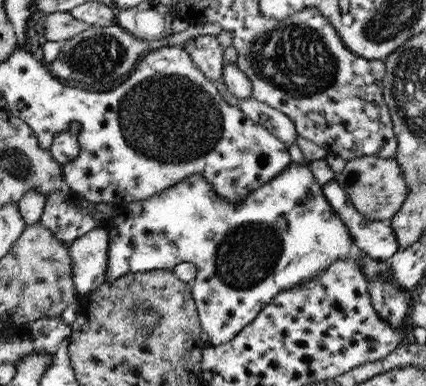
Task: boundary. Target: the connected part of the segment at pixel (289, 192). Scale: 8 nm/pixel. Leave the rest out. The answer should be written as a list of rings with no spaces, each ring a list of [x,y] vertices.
[[[292,161],[284,171],[255,189],[240,203],[222,199],[204,179],[204,174],[194,174],[182,183],[168,187],[160,195],[121,205],[108,227],[108,233],[105,283],[112,283],[129,273],[168,270],[182,262],[194,263],[197,276],[192,282],[192,293],[199,315],[201,341],[208,347],[220,346],[236,338],[275,295],[307,279],[314,279],[341,257],[357,259],[368,282],[381,275],[383,279],[389,277],[400,290],[404,290],[398,285],[390,263],[374,259],[356,247],[350,230],[335,214],[309,163]]]

